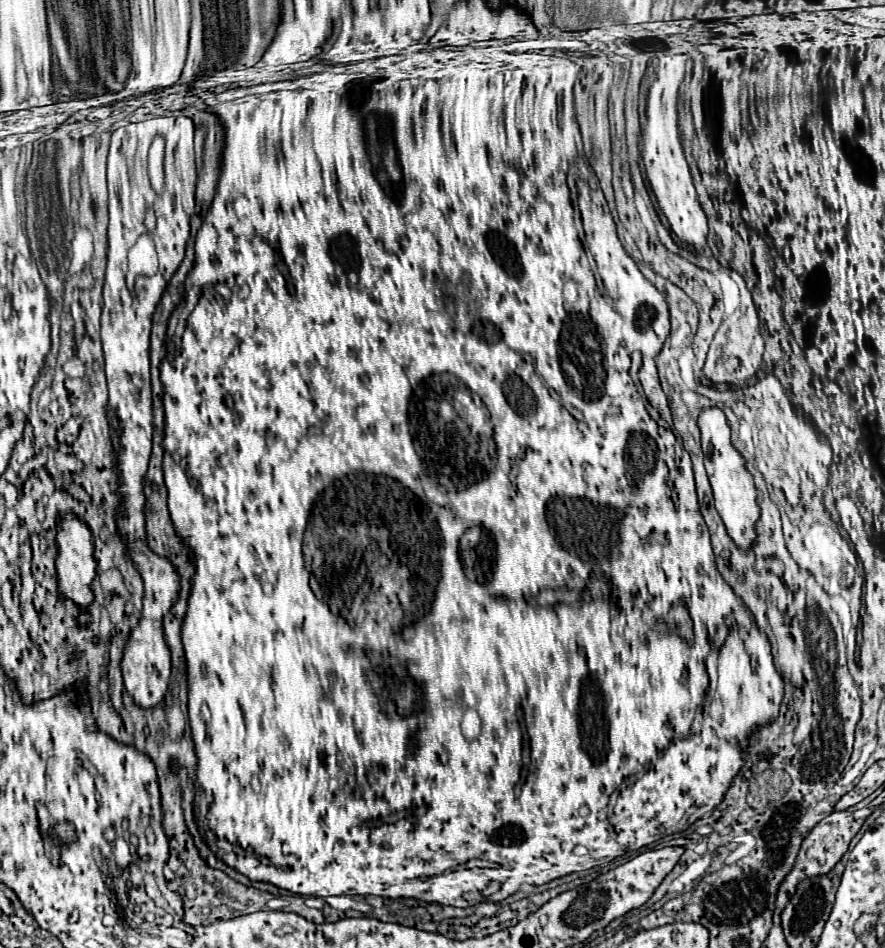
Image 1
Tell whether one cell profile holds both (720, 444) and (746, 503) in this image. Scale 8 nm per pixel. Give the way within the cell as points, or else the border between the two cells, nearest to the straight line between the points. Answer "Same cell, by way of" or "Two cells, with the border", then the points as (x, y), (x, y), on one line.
Same cell, by way of (728, 464)

